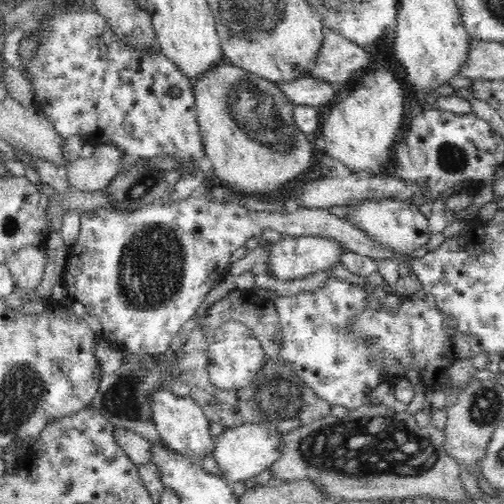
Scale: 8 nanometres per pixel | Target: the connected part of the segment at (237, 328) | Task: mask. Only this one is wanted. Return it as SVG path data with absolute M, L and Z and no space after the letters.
M235 321L222 324L215 330L212 344L209 346L207 370L212 384L224 390L236 390L253 384L258 376L258 370L262 368L264 362L262 358L264 358L264 351L250 328Z

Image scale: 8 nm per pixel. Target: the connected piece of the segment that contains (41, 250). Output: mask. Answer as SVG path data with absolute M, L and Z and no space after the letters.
M34 244L20 248L7 262L15 286L24 290L37 288L42 280L47 262L45 245Z

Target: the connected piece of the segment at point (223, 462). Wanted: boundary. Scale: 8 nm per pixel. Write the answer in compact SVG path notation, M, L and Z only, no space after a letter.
M246 423L232 428L223 427L222 432L213 437L213 457L216 460L217 469L220 471L216 475L222 477L222 480L230 488L236 482L258 476L260 472L270 468L270 464L274 464L276 460L280 459L282 455L280 440L282 440L282 436L282 433L274 433L274 431L268 430L264 423Z

